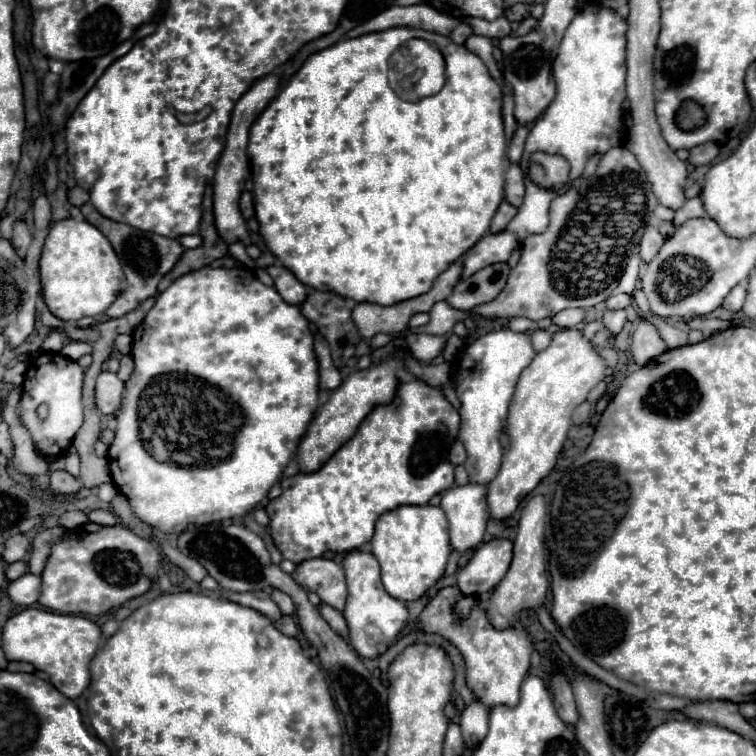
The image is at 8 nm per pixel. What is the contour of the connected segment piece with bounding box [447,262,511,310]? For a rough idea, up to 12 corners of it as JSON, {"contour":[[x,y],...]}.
{"contour":[[491,264],[453,288],[455,310],[473,310],[503,290],[509,264]]}

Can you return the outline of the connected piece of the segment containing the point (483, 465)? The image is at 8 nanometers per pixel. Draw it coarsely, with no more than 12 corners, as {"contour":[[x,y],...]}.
{"contour":[[509,328],[461,350],[455,392],[469,482],[487,484],[517,378],[533,358]]}

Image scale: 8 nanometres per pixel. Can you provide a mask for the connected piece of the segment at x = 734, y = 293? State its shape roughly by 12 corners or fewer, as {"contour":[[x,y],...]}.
{"contour":[[745,284],[735,286],[723,300],[723,308],[741,310]]}

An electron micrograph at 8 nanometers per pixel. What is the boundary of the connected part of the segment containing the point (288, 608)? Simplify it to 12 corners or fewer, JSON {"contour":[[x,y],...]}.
{"contour":[[273,590],[271,598],[283,614],[295,612],[293,600],[281,590]]}

